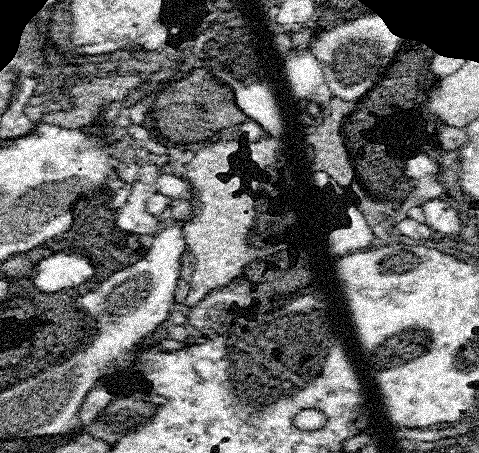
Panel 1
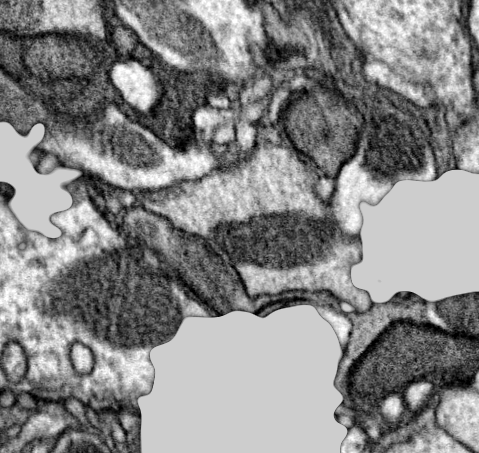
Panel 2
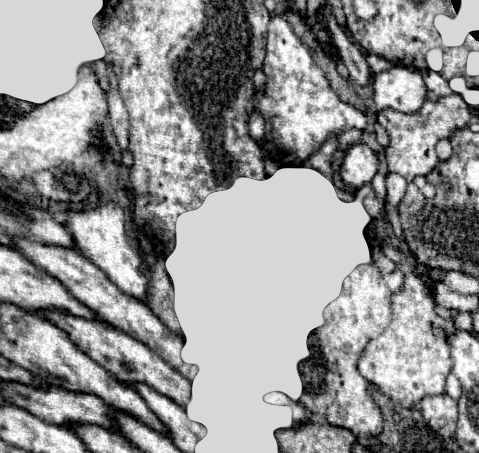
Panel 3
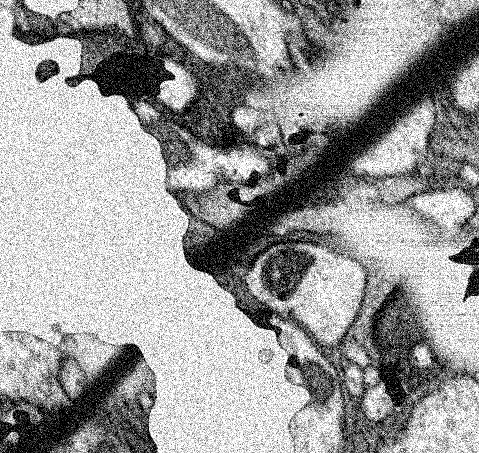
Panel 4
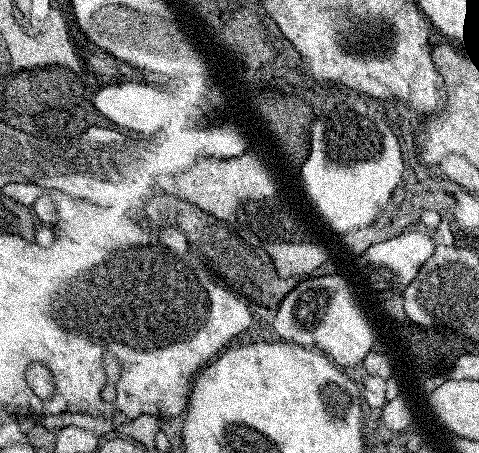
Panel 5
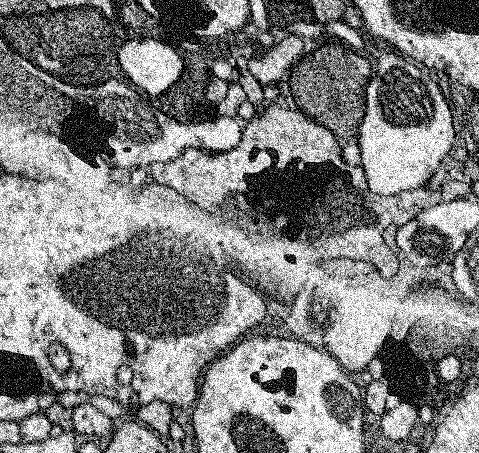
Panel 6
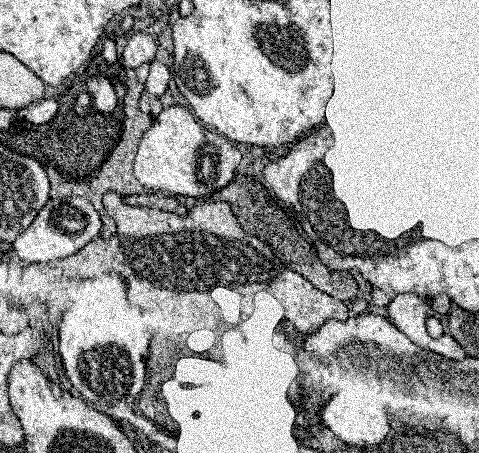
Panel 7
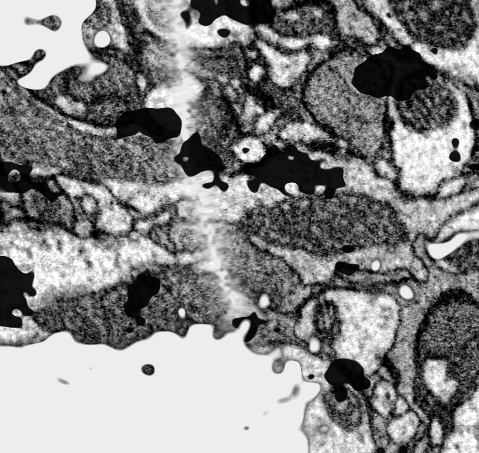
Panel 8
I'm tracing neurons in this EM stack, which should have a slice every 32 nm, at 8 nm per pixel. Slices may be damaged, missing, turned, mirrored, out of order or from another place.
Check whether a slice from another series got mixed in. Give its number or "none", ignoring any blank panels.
3

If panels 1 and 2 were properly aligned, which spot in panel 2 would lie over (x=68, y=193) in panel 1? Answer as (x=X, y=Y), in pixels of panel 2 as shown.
(x=207, y=58)

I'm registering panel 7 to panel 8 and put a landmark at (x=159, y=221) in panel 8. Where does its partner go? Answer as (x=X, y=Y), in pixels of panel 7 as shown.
(x=365, y=304)

